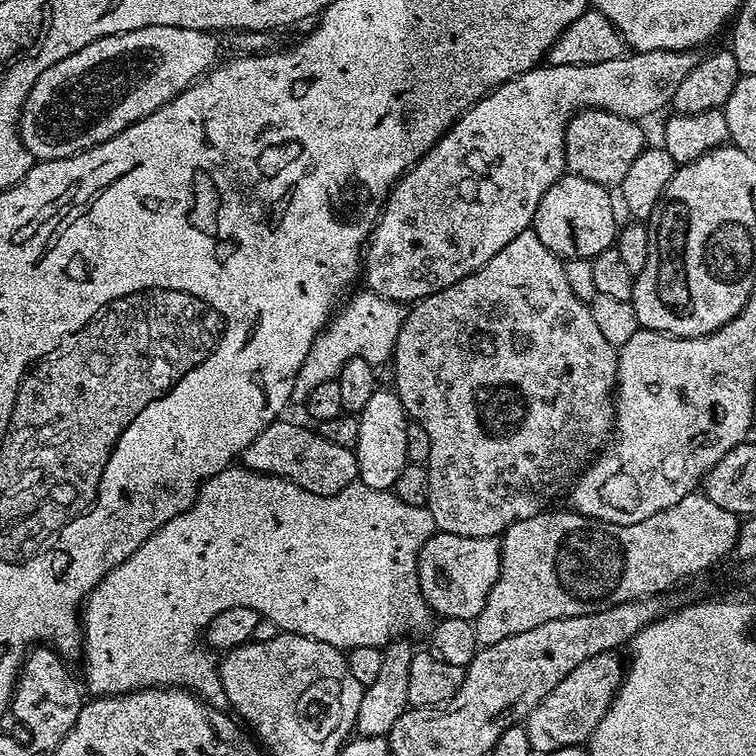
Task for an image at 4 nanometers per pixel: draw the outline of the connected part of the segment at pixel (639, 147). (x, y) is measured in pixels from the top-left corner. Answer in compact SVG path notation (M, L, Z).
M586 108L576 113L564 132L564 163L573 176L581 176L590 182L598 182L603 188L611 189L626 178L634 158L646 147L644 132L635 120L610 114L601 108Z

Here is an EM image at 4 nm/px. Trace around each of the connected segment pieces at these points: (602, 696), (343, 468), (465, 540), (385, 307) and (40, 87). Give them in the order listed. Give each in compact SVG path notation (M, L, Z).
M603 652L592 658L586 658L534 710L526 717L526 727L530 734L530 746L533 753L550 754L556 748L565 748L571 744L583 745L591 740L592 731L598 726L598 722L612 704L616 692L622 683L622 664L620 668L619 655L611 652Z
M277 418L270 426L266 426L266 430L262 430L262 434L258 434L258 438L254 438L254 442L250 442L250 446L246 446L242 454L243 467L250 468L253 472L264 472L268 476L282 476L297 484L302 490L310 490L310 494L322 494L323 496L333 496L346 490L346 486L357 483L358 462L353 449L338 446L322 438L319 431L312 429L311 432L310 429L303 428L300 424L291 424L290 421L284 419Z
M437 530L420 547L416 573L420 575L420 593L437 617L475 621L500 573L500 541Z
M361 290L348 302L346 300L333 315L332 321L316 336L314 345L310 346L309 354L306 354L301 369L295 375L290 402L293 405L305 405L314 387L339 377L342 366L350 358L362 358L373 366L381 366L382 363L385 365L395 352L398 333L407 316L407 309L403 301L382 298L367 290Z
M146 26L142 30L103 36L82 46L82 50L54 62L38 74L38 82L34 82L22 106L19 126L26 150L30 150L37 161L57 160L117 136L134 122L173 100L179 92L185 92L217 63L220 44L212 36L215 35L211 31L199 28Z

